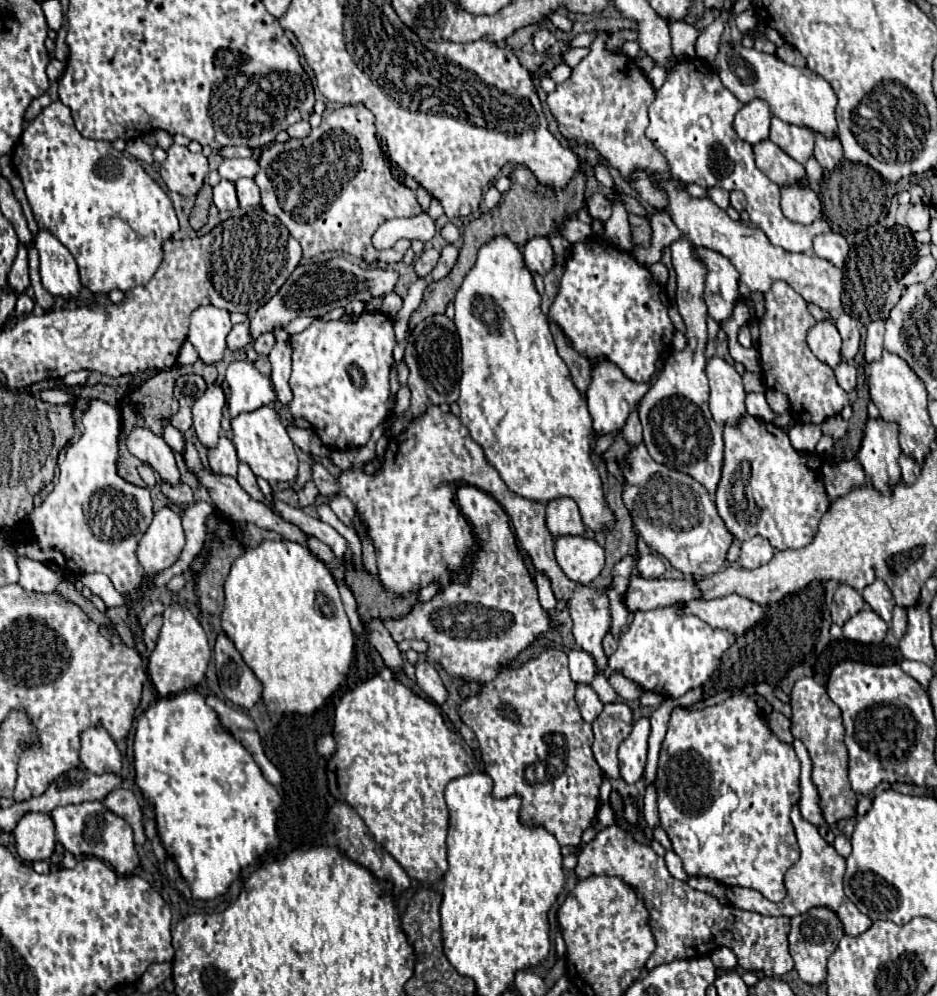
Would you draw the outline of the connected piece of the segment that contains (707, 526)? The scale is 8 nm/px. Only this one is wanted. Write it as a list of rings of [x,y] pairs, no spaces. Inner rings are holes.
[[[643,443],[635,447],[621,463],[625,475],[623,501],[631,513],[639,537],[683,575],[705,577],[717,573],[725,565],[725,557],[733,535],[719,517],[715,503],[701,483],[689,475],[663,467],[647,455]],[[623,463],[629,463],[625,469]]]

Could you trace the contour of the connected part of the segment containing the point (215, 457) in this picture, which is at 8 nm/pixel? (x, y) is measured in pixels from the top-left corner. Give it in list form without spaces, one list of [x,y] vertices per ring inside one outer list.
[[[221,435],[217,447],[209,451],[209,465],[213,473],[237,477],[237,465],[239,465],[237,451],[235,451],[235,445],[225,435]]]

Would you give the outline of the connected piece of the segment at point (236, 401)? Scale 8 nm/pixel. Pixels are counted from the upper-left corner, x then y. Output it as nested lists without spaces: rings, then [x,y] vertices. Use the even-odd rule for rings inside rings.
[[[233,361],[225,377],[229,385],[227,409],[231,417],[245,411],[255,411],[275,401],[275,391],[269,377],[263,377],[251,361]]]

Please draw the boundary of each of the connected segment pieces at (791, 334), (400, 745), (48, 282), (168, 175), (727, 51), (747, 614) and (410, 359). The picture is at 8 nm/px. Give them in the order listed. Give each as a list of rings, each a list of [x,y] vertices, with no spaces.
[[[783,281],[773,283],[773,287],[765,293],[765,307],[767,311],[759,321],[759,355],[765,383],[767,387],[787,395],[795,423],[821,425],[827,417],[841,413],[841,409],[849,403],[849,397],[847,391],[839,387],[833,369],[819,361],[807,347],[807,327],[811,327],[815,319],[807,311],[805,299]]]
[[[379,675],[343,695],[335,709],[333,737],[337,749],[327,761],[329,793],[357,811],[373,839],[399,861],[411,879],[419,883],[439,881],[447,871],[445,837],[449,815],[443,791],[449,781],[471,773],[471,759],[461,745],[461,737],[447,729],[433,703],[415,695],[401,681],[381,679]]]
[[[39,231],[35,247],[41,259],[43,287],[53,297],[75,299],[81,291],[81,281],[73,255],[49,231]]]
[[[173,145],[167,151],[167,159],[161,163],[159,173],[171,191],[197,195],[209,173],[209,163],[203,153],[191,153],[187,147]]]
[[[721,45],[715,71],[719,73],[723,85],[735,93],[741,103],[749,103],[753,99],[763,99],[769,103],[771,113],[785,123],[793,123],[799,127],[807,127],[813,133],[821,133],[825,137],[837,135],[837,121],[835,121],[835,107],[837,95],[833,87],[817,73],[799,67],[791,67],[783,63],[775,55],[759,53],[755,49],[745,49],[743,45]]]
[[[727,595],[711,601],[689,601],[677,609],[679,615],[695,615],[715,629],[725,629],[735,635],[743,635],[751,623],[759,623],[763,607],[741,595]]]
[[[431,315],[415,329],[411,331],[407,349],[405,349],[405,363],[409,367],[409,387],[411,387],[411,407],[405,413],[403,419],[393,423],[391,437],[397,437],[407,429],[407,425],[421,417],[427,407],[441,405],[441,403],[453,403],[459,397],[459,379],[461,379],[461,367],[459,367],[459,335],[455,329],[455,323],[447,315]]]

